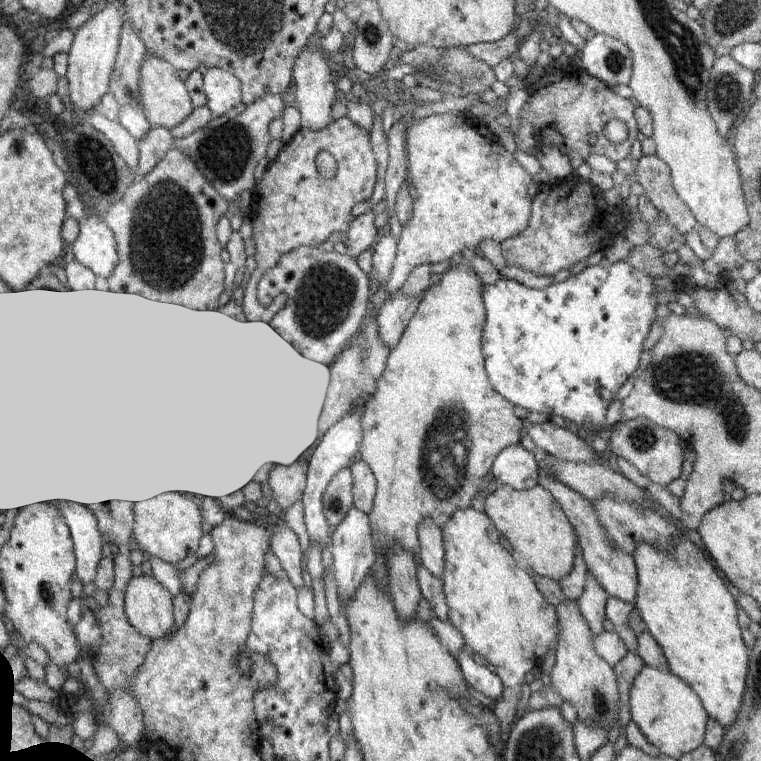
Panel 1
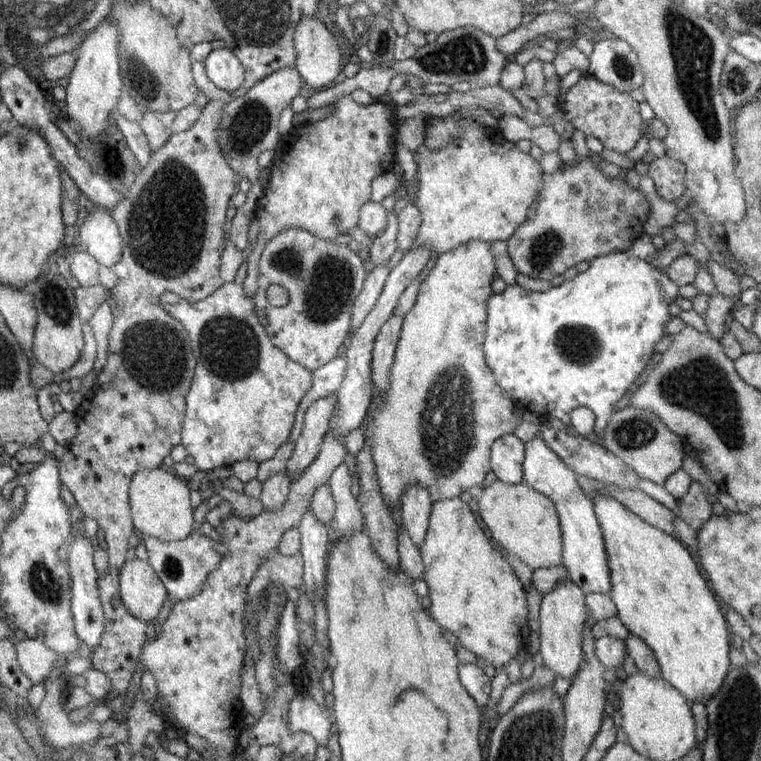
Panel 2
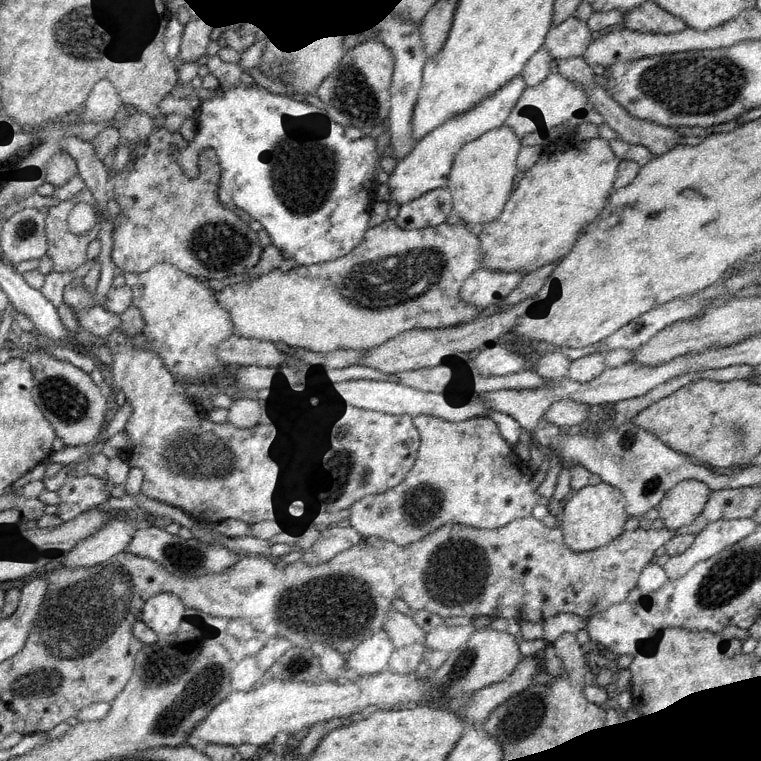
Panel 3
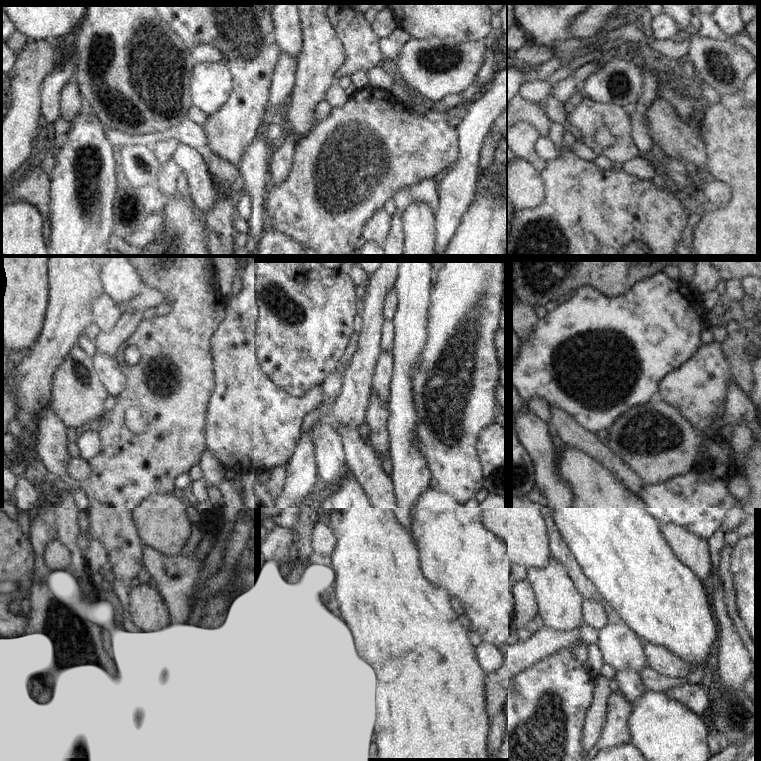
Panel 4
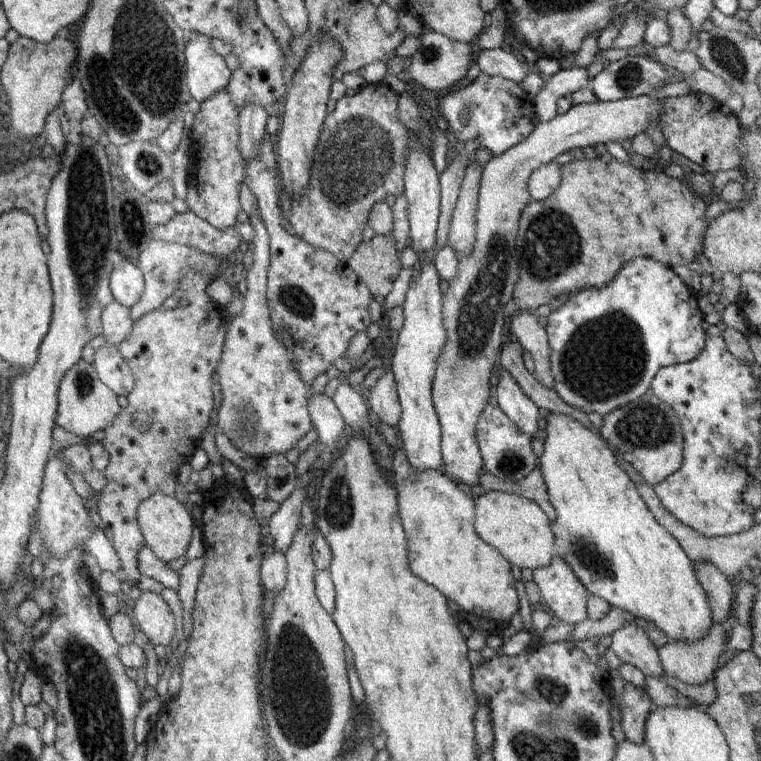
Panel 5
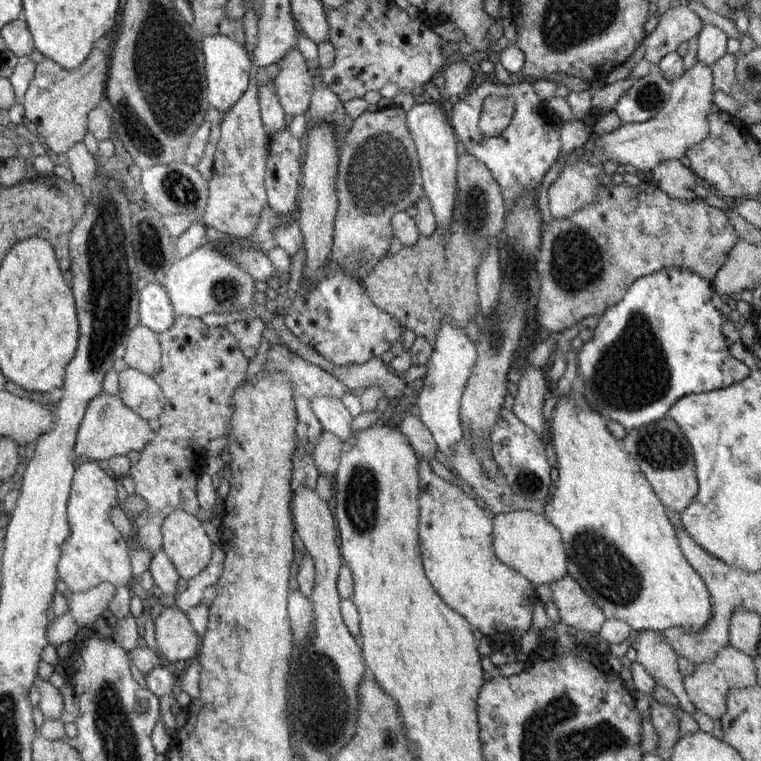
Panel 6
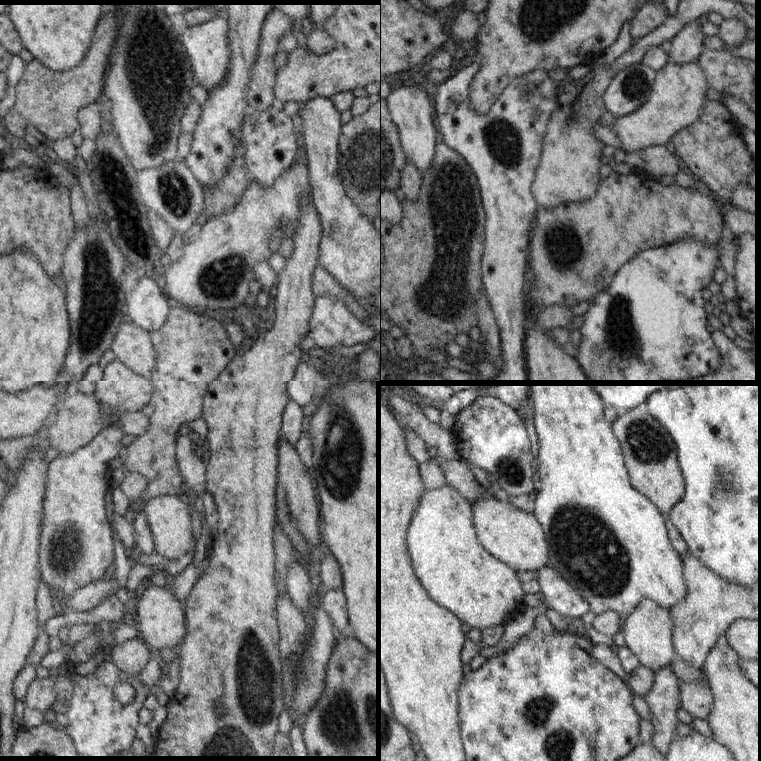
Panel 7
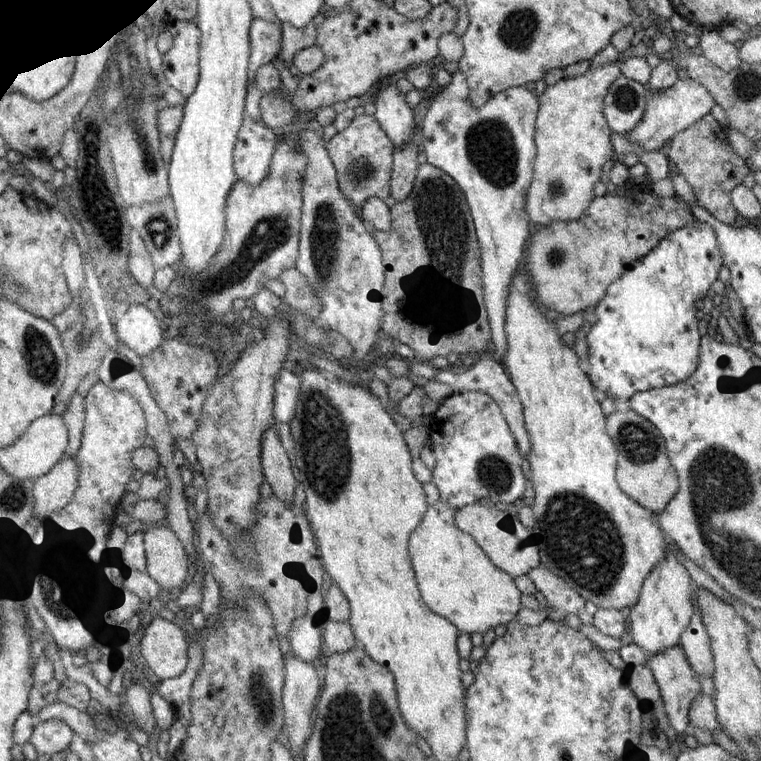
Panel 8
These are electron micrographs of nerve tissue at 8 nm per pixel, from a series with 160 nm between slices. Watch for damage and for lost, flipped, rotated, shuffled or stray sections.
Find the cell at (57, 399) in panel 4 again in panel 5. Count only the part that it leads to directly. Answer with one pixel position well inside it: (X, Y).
(86, 407)

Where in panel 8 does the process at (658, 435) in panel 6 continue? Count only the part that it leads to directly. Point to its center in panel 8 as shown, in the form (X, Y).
(645, 474)

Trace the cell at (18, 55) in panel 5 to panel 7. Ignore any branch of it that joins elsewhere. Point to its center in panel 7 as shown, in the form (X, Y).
(50, 100)

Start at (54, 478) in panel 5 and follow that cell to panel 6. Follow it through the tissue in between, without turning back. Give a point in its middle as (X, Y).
(96, 552)

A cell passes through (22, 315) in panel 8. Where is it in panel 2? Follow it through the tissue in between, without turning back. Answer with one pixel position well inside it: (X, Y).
(17, 219)

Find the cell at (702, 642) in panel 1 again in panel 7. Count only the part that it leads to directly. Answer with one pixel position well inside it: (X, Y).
(607, 540)

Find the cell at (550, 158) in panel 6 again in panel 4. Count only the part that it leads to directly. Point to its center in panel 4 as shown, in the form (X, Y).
(457, 191)

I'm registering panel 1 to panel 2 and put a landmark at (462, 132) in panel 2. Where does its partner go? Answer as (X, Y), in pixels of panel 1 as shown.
(455, 139)

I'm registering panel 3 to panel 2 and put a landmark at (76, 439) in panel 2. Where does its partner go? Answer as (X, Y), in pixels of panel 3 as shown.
(563, 616)

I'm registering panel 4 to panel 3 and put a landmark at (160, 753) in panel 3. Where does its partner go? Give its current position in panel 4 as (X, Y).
(82, 40)

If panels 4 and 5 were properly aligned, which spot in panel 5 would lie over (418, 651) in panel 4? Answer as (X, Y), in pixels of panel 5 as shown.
(411, 654)

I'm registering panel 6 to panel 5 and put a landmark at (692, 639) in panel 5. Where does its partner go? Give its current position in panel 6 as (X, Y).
(706, 657)

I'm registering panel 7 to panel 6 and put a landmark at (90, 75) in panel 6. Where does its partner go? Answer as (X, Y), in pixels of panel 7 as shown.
(71, 65)

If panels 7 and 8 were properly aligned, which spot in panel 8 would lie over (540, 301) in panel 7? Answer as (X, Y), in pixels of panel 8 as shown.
(528, 309)

